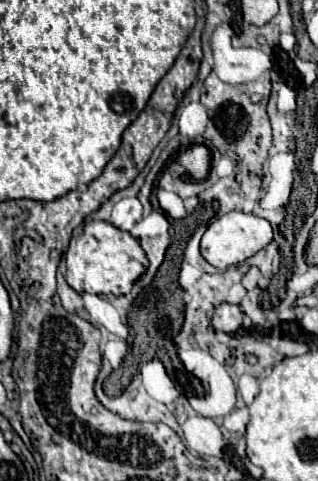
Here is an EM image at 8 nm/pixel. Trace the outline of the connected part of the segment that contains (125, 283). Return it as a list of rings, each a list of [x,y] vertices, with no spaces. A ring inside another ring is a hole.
[[[103,220],[87,222],[81,230],[73,234],[65,262],[67,262],[65,280],[73,290],[77,290],[79,294],[93,292],[93,294],[115,294],[115,296],[129,294],[133,282],[149,266],[147,254],[141,248],[141,244],[129,232],[123,232],[115,228],[111,222]]]

